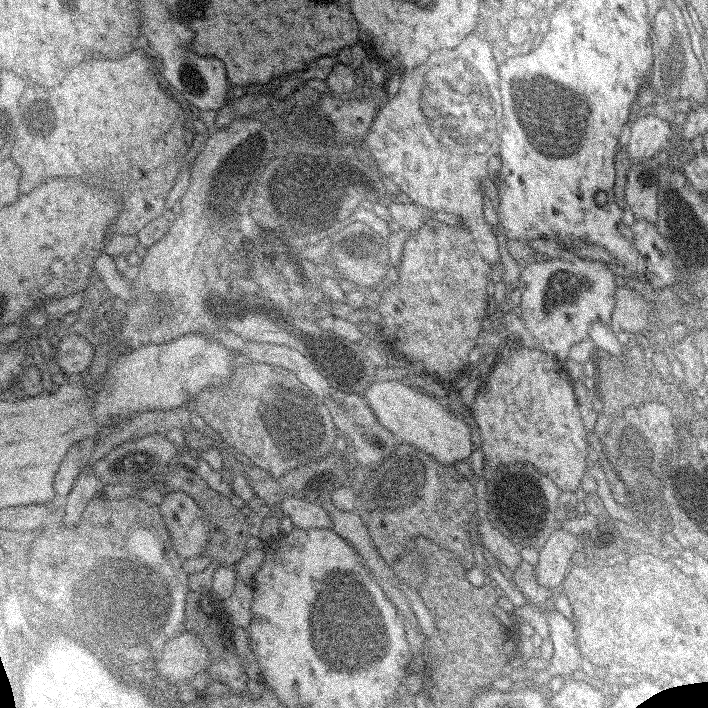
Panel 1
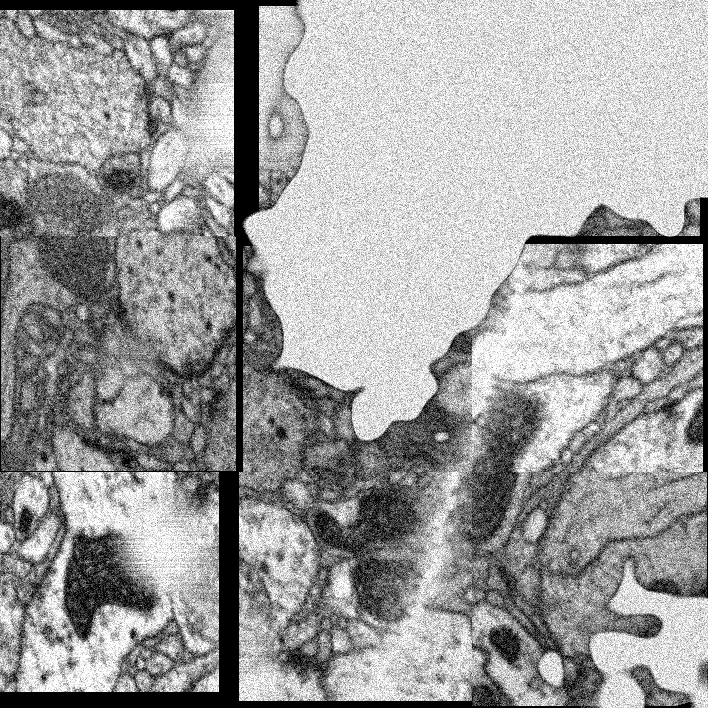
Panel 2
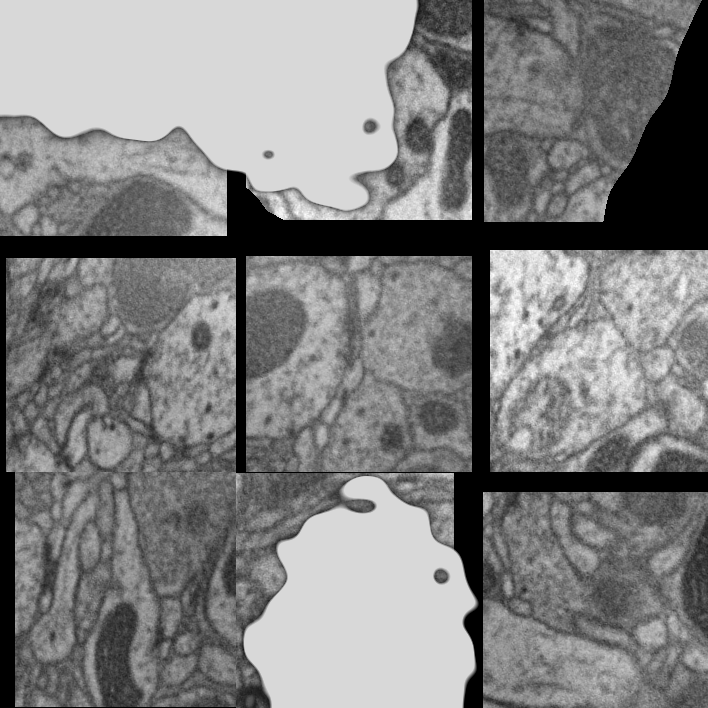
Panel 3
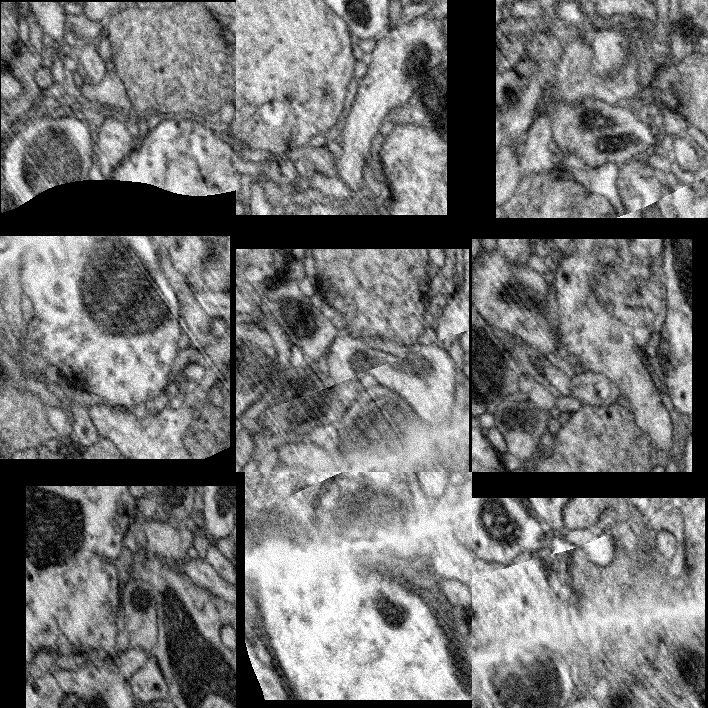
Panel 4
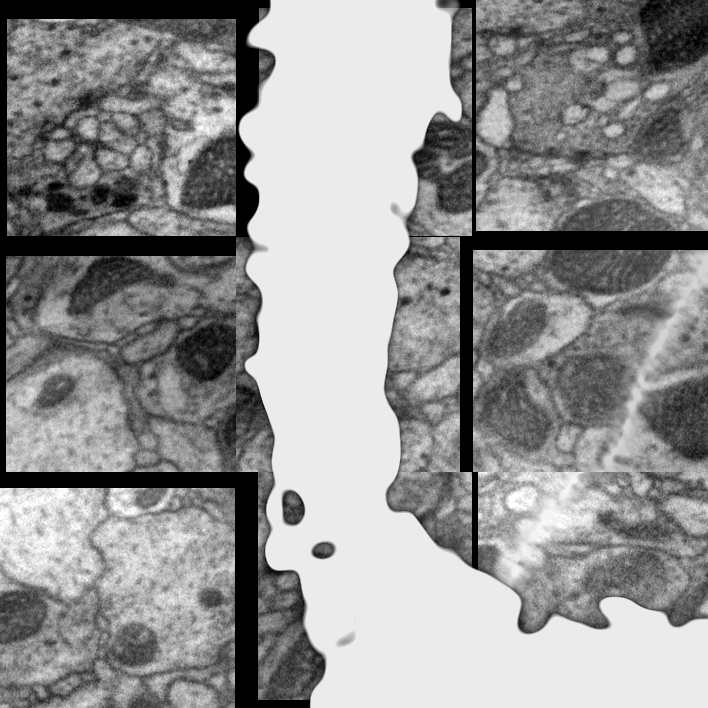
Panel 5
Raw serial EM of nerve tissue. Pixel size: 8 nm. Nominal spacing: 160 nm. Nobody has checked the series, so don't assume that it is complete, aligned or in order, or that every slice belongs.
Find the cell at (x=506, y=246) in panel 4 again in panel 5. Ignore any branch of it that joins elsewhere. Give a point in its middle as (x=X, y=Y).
(x=157, y=343)

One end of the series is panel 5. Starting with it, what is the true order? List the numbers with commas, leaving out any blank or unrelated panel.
5, 4, 1, 2, 3

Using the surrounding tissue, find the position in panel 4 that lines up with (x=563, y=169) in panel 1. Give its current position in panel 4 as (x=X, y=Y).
(x=67, y=586)

